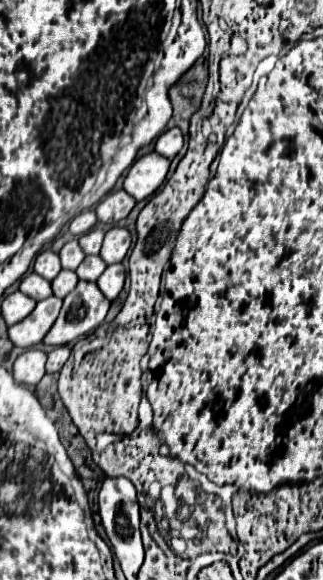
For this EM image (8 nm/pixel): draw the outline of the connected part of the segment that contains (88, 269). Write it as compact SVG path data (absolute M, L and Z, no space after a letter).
M90 255L80 263L80 267L76 269L76 275L78 279L84 279L84 281L98 281L104 269L106 269L106 263L98 255Z

